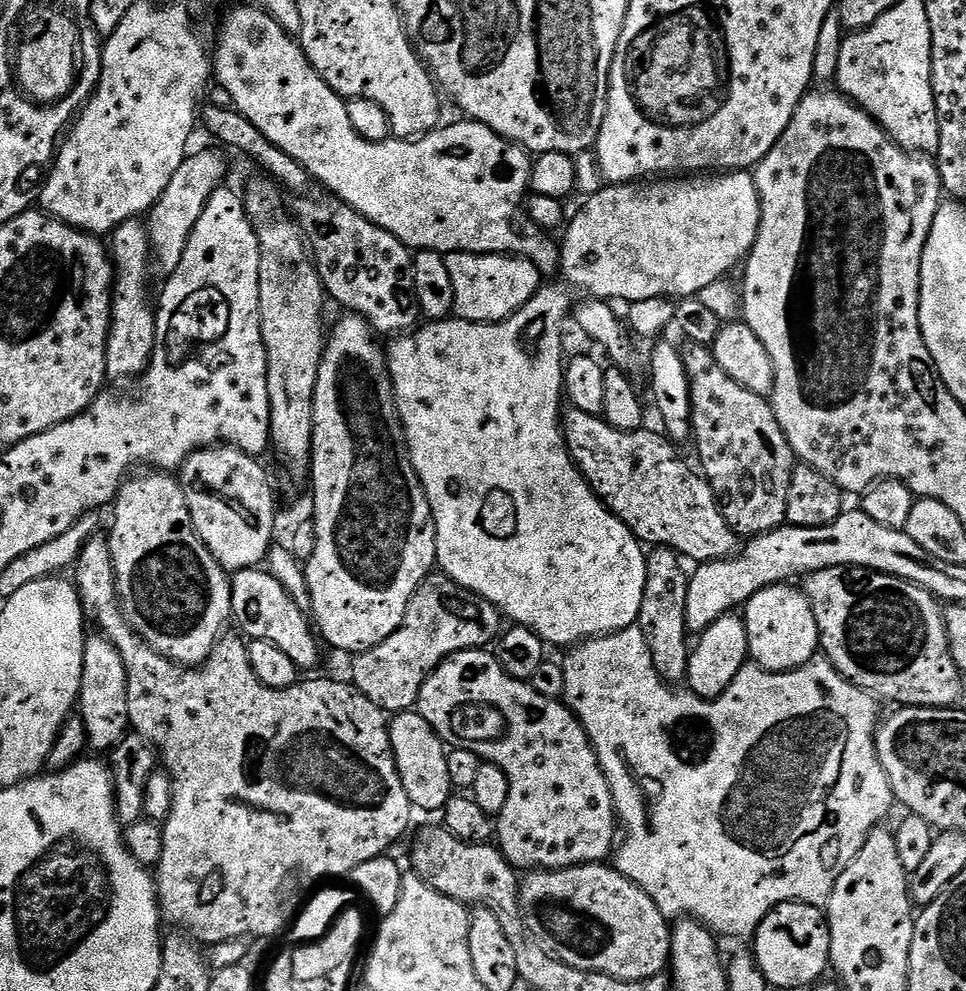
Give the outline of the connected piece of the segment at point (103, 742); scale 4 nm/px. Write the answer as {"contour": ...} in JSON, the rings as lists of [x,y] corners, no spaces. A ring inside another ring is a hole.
{"contour":[[[103,634],[89,635],[84,641],[84,665],[78,714],[83,717],[88,735],[88,747],[93,753],[104,752],[120,745],[129,735],[128,675],[122,662],[122,654]]]}

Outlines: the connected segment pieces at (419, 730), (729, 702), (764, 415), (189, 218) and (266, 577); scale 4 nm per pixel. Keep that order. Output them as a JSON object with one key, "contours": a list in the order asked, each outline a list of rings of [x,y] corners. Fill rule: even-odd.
{"contours":[[[[416,710],[397,713],[389,723],[389,732],[399,777],[402,778],[402,784],[412,806],[417,811],[443,811],[454,794],[450,770],[447,769],[447,745]]],[[[638,626],[623,628],[609,636],[581,640],[569,652],[572,653],[562,660],[565,672],[565,692],[562,699],[568,709],[580,717],[580,724],[586,730],[598,762],[610,782],[616,815],[623,832],[614,852],[616,871],[635,882],[652,899],[654,906],[658,906],[663,916],[701,921],[721,937],[751,937],[772,908],[779,904],[789,904],[791,900],[797,900],[800,904],[827,905],[842,870],[850,866],[869,834],[887,821],[884,819],[887,818],[888,811],[894,808],[892,787],[876,753],[877,697],[865,692],[858,685],[851,684],[827,658],[806,662],[793,672],[767,672],[759,664],[748,662],[729,688],[714,700],[704,700],[689,690],[676,692],[680,690],[663,680],[658,670],[654,670],[650,646],[646,646],[646,638],[642,638],[642,630]]],[[[689,343],[682,355],[684,373],[688,375],[692,436],[700,455],[699,467],[720,503],[720,513],[741,537],[772,532],[788,519],[790,482],[798,461],[771,403],[738,386],[718,366],[711,347]]],[[[200,152],[185,156],[182,166],[170,178],[170,186],[160,195],[156,205],[146,216],[148,236],[152,239],[155,267],[160,267],[164,274],[171,274],[182,262],[182,254],[186,250],[186,242],[198,226],[198,218],[202,218],[202,210],[206,210],[206,202],[224,183],[224,175],[228,172],[228,160],[220,152]]],[[[257,566],[235,573],[231,582],[232,620],[248,640],[274,642],[278,650],[283,650],[294,661],[297,670],[312,668],[319,662],[321,641],[305,609],[296,605],[294,598],[290,598],[290,594],[282,586],[282,582],[278,582],[278,578],[274,578],[271,572],[263,567]]]]}

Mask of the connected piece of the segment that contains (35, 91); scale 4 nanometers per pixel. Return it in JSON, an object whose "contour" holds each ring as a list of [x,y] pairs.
{"contour":[[[46,8],[36,12],[31,11],[26,20],[30,24],[22,38],[23,46],[16,52],[14,72],[17,83],[24,94],[40,104],[54,104],[60,98],[65,99],[77,83],[78,75],[78,47],[79,31],[75,21],[65,12],[58,8]]]}

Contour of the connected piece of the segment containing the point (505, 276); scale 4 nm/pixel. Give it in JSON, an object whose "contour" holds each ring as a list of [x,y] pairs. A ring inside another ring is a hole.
{"contour":[[[449,252],[444,261],[446,270],[450,270],[450,282],[454,282],[454,312],[462,320],[493,324],[510,318],[542,287],[539,270],[527,258],[513,258],[507,254]]]}

